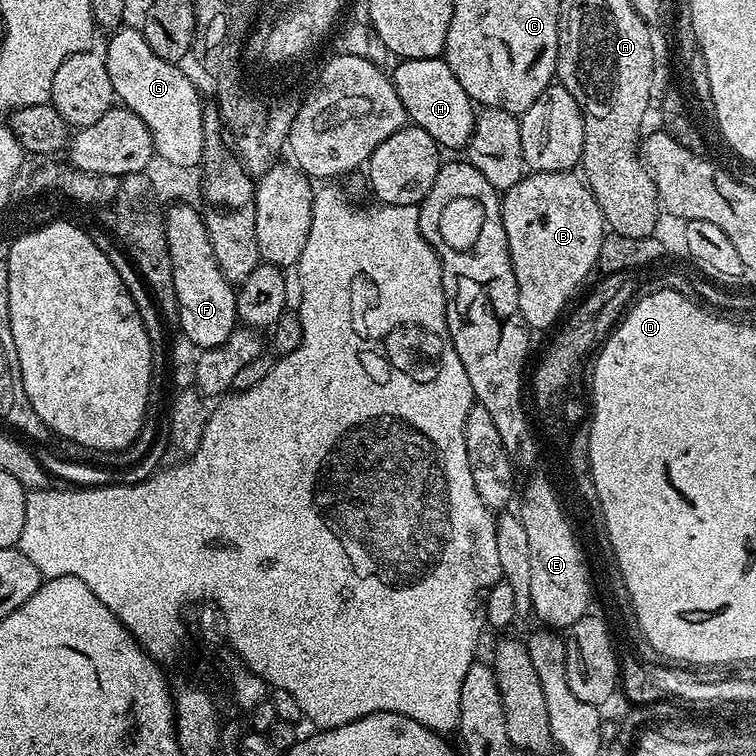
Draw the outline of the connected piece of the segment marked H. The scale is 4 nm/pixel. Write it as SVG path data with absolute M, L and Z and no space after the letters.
M443 58L400 60L397 65L396 69L391 69L390 79L396 87L398 98L402 98L409 121L415 127L426 130L426 134L430 134L430 138L434 138L441 149L467 149L478 112L474 101L466 94L466 90L462 90L458 78L454 78L454 70L450 70Z

